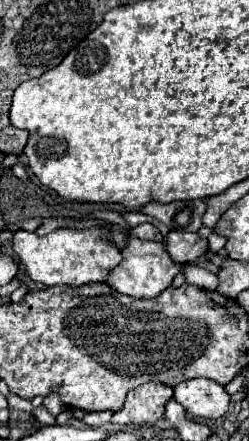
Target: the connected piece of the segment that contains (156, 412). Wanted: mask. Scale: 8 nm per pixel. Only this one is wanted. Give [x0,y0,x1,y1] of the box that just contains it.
[111,382,173,424]

